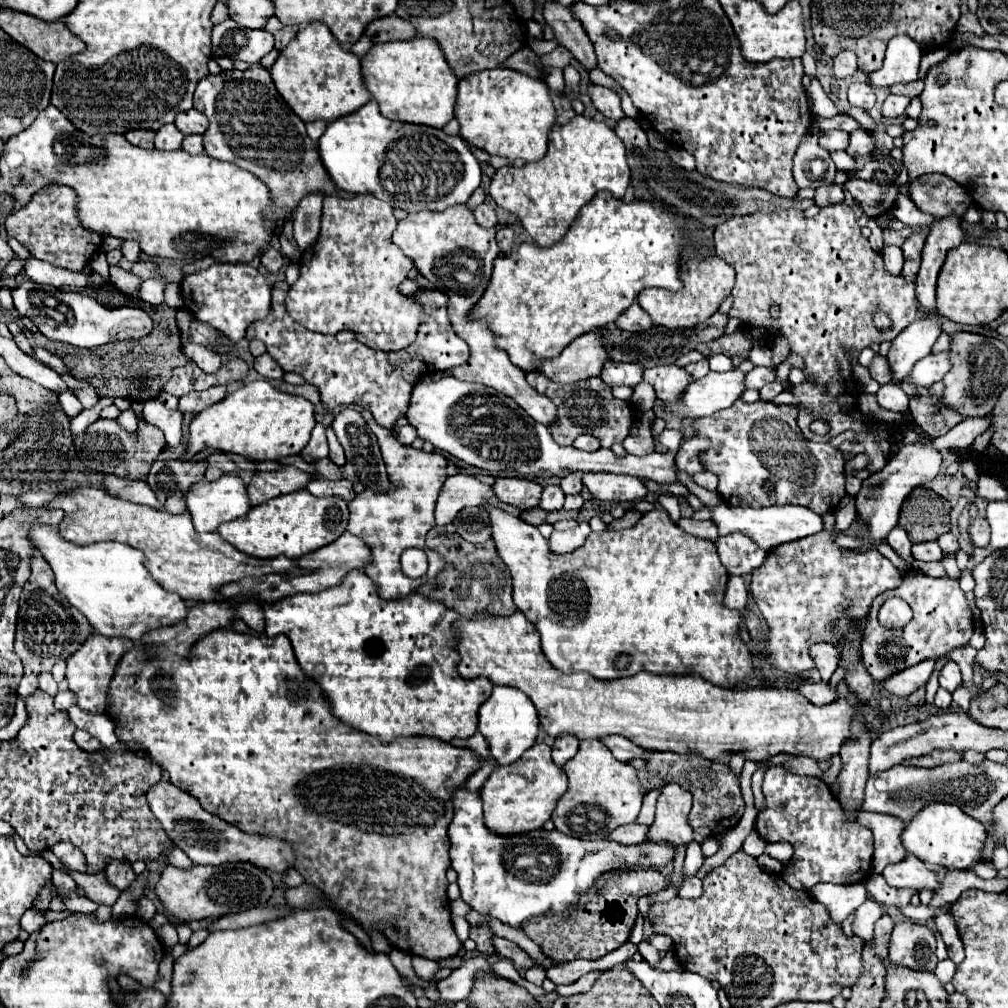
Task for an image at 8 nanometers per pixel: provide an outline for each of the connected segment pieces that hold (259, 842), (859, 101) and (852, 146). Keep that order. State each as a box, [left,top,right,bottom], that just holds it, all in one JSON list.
[[147,780,295,874],[849,82,875,108],[847,128,875,156]]

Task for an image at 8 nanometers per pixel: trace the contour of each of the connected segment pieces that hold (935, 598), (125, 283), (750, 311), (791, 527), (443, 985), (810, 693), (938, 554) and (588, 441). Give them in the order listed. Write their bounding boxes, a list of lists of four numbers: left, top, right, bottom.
[[861,570,973,682],[109,266,141,298],[713,204,917,472],[713,502,823,550],[437,956,491,1002],[799,682,837,704],[911,542,945,562],[573,434,601,452]]

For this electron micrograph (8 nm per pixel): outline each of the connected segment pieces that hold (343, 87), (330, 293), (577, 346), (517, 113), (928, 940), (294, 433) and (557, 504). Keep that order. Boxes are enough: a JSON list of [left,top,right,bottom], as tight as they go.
[[271,22,371,122],[287,194,423,352],[539,328,607,384],[455,68,555,162],[889,920,937,972],[185,380,315,462],[541,485,565,510]]

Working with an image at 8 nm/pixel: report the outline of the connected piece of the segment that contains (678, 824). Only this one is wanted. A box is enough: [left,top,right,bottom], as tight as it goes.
[647,784,693,846]

